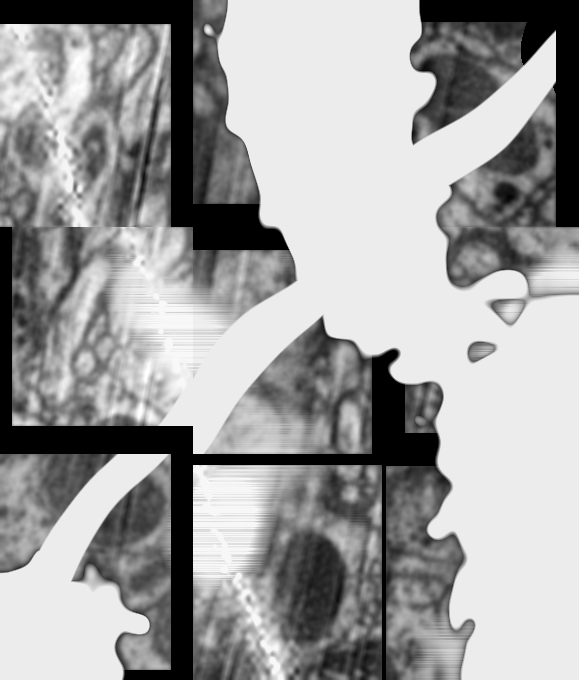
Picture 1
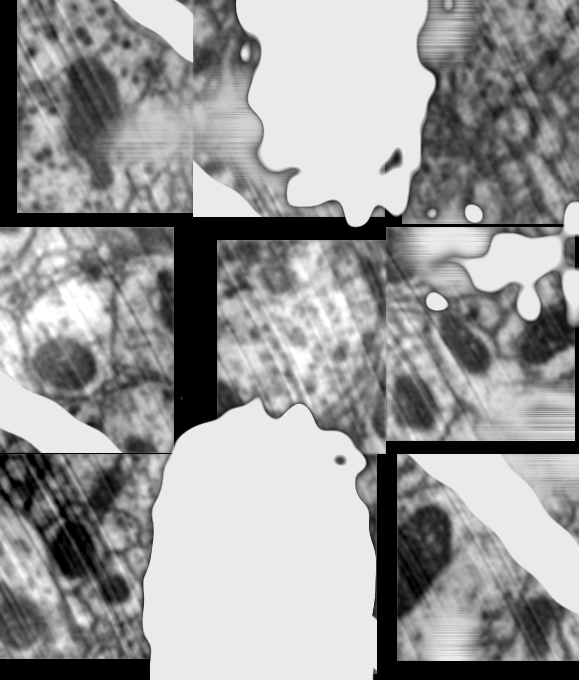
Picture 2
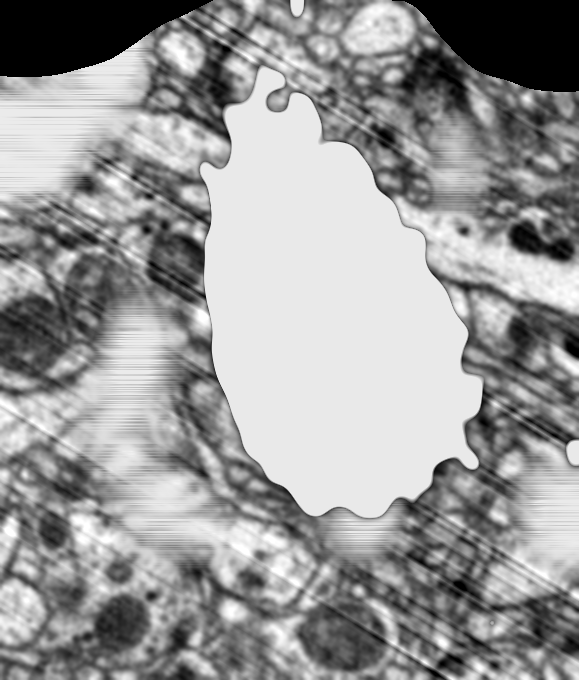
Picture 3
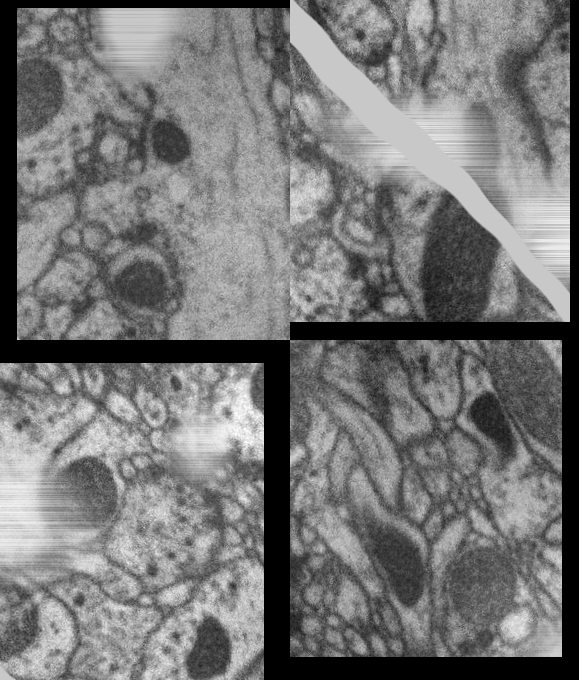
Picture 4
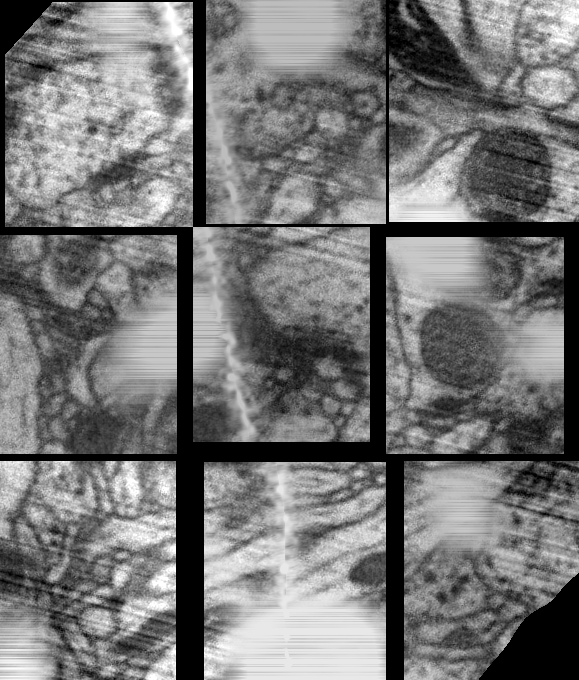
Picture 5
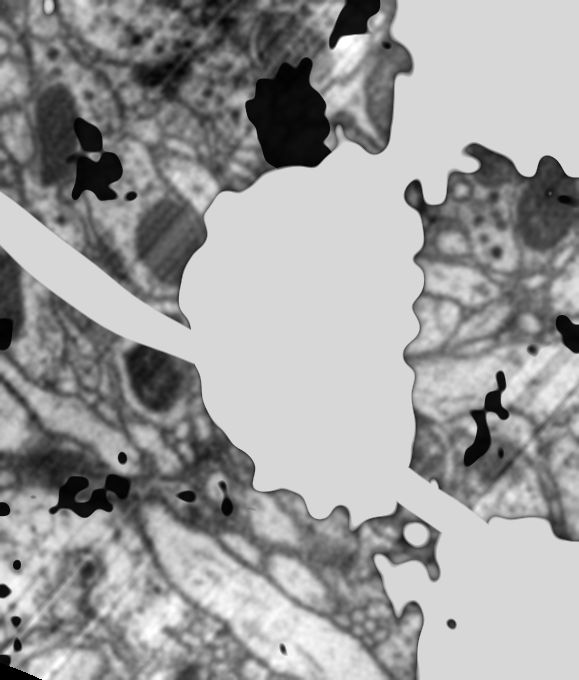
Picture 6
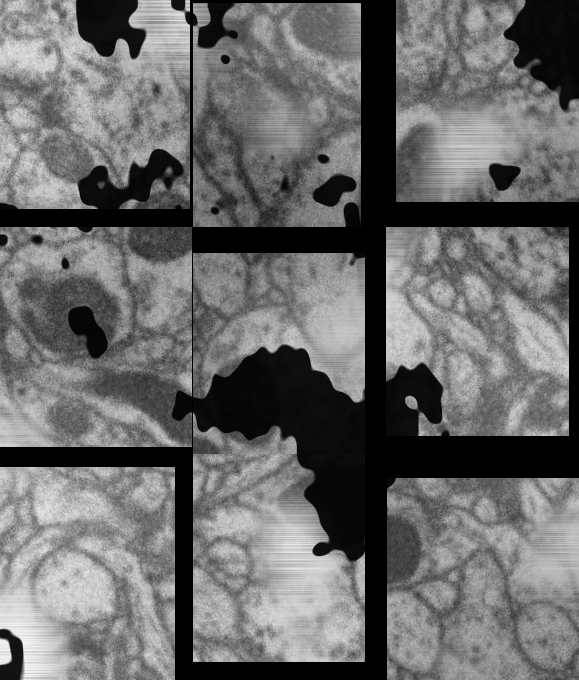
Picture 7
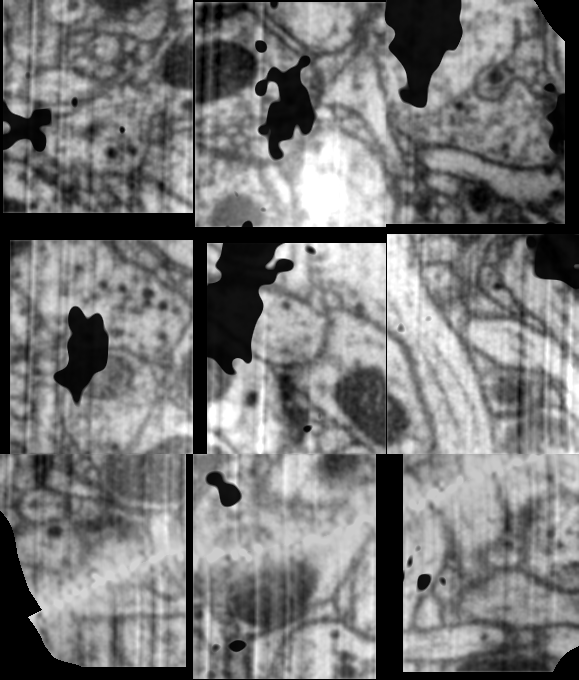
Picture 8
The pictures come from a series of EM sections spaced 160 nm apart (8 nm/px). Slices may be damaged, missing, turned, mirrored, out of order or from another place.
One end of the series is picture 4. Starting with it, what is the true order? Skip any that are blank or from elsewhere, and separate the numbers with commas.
4, 1, 5, 3, 6, 8, 7, 2

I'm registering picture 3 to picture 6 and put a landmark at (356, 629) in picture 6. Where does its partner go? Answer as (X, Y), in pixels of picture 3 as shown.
(96, 157)

